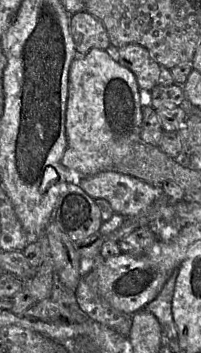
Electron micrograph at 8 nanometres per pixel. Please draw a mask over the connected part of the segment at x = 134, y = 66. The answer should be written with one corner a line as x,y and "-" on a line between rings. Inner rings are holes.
127,44
118,49
118,62
136,77
140,89
152,90
158,84
161,65
139,44

